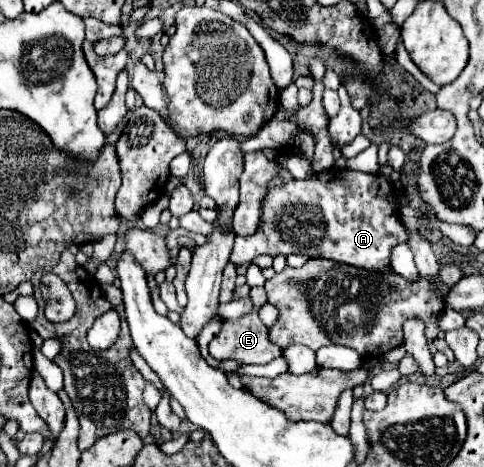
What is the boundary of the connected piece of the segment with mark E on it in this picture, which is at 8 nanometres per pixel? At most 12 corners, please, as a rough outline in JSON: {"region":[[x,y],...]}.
{"region":[[251,287],[253,313],[223,321],[211,357],[263,365],[283,349],[259,319],[264,287]]}

